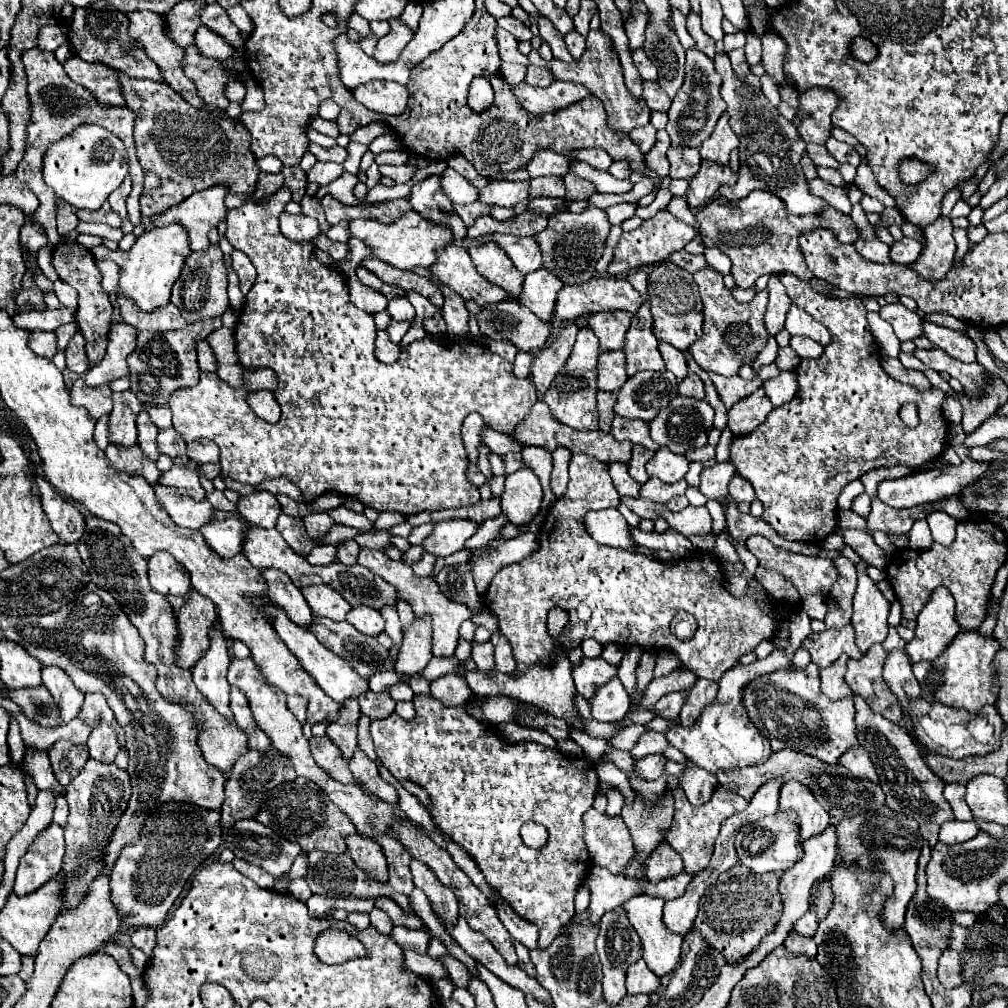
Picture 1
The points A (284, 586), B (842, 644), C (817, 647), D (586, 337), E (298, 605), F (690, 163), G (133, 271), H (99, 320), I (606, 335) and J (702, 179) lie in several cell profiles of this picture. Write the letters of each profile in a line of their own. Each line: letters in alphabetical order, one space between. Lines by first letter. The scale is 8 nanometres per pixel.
A E
B C
D
F
G
H
I
J

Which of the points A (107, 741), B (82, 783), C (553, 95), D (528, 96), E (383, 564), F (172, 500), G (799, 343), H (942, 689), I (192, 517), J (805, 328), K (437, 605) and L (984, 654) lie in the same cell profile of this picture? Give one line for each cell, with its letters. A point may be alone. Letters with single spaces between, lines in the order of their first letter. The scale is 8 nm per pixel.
A
B
C D
E K
F I
G
H L
J

